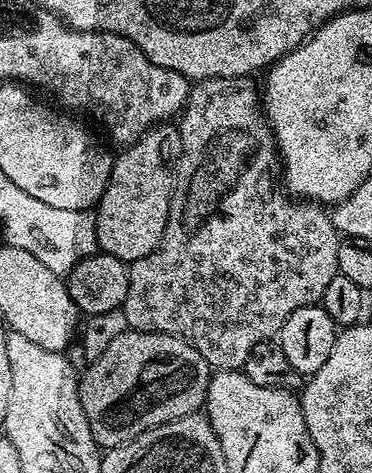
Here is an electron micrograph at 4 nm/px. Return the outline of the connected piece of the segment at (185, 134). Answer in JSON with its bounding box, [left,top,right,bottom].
[123,77,339,371]

